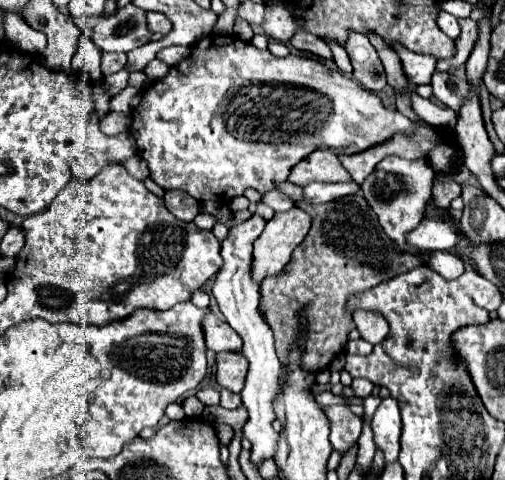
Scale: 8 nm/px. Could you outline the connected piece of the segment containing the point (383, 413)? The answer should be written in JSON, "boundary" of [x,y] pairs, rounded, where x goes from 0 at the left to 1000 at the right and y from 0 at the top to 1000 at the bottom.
{"boundary":[[[774,825],[754,833],[735,875],[735,896],[743,904],[747,938],[754,938],[762,950],[762,967],[786,963],[790,908],[794,908],[794,863],[790,863],[786,838]]]}

